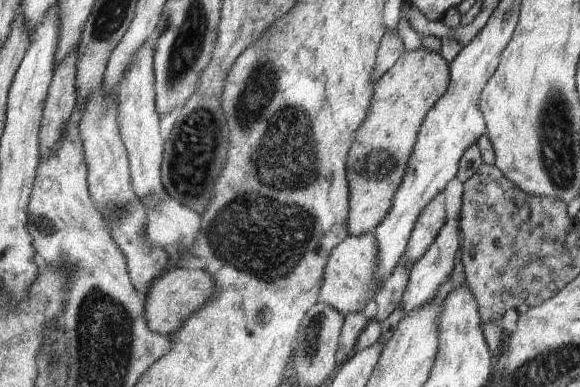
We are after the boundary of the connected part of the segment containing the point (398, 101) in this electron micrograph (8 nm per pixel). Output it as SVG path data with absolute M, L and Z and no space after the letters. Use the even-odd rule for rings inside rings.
M420 47L402 52L394 65L372 83L370 109L365 121L356 129L346 157L348 235L373 233L373 229L386 217L405 172L420 124L426 112L446 91L448 82L447 61L438 52Z

